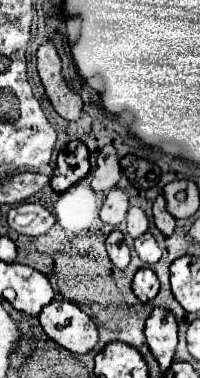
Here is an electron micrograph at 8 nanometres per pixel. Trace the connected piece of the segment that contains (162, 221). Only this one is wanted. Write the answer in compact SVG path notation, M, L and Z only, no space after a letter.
M159 195L153 203L153 221L157 225L157 229L163 233L163 235L171 235L173 229L175 229L175 217L167 213L165 209L165 199Z

